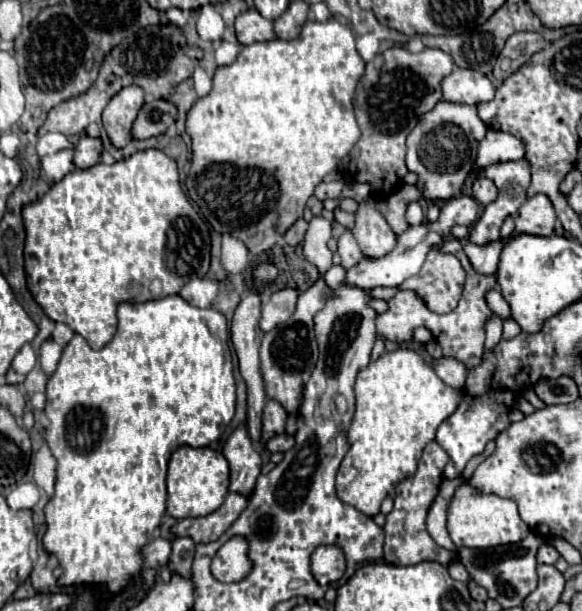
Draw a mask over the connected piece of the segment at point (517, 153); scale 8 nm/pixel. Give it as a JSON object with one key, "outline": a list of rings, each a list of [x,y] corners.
{"outline":[[[489,129],[487,135],[483,137],[483,141],[479,143],[473,173],[481,171],[481,169],[487,169],[493,163],[517,161],[521,157],[525,157],[525,147],[517,137],[513,137],[509,133],[503,133],[503,131]]]}

